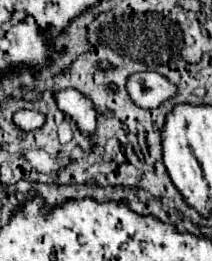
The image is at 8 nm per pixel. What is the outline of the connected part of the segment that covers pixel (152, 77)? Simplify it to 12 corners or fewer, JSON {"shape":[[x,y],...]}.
{"shape":[[156,72],[128,78],[128,94],[140,108],[158,108],[178,86]]}

